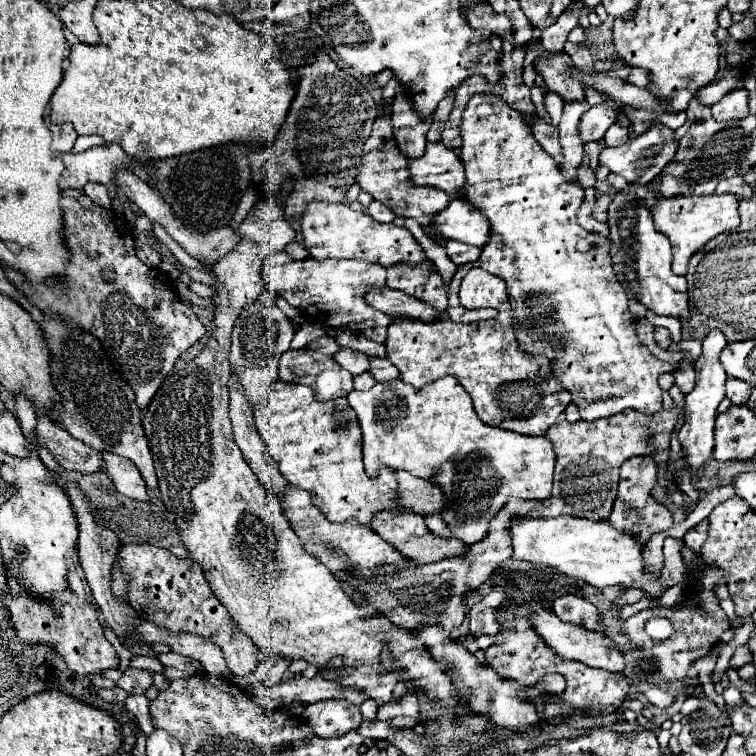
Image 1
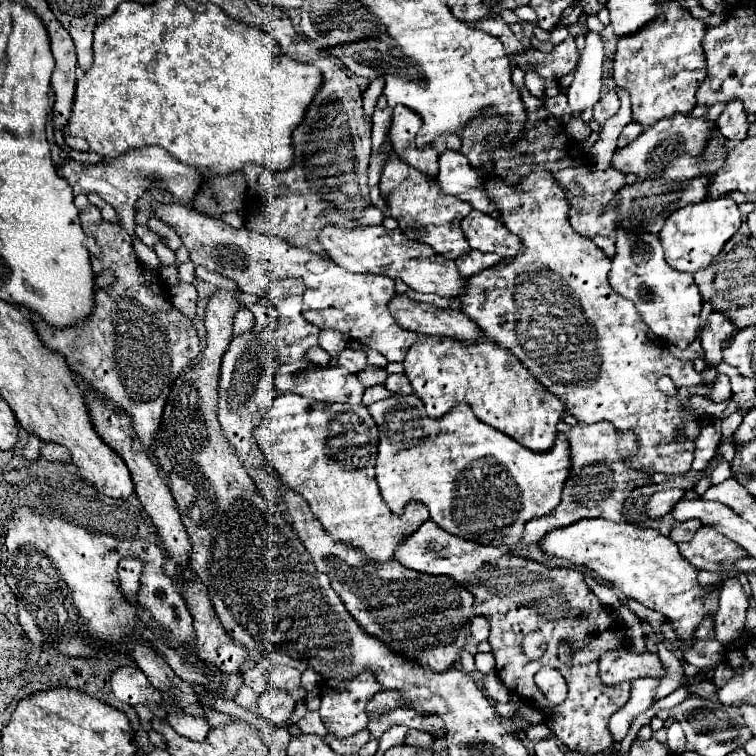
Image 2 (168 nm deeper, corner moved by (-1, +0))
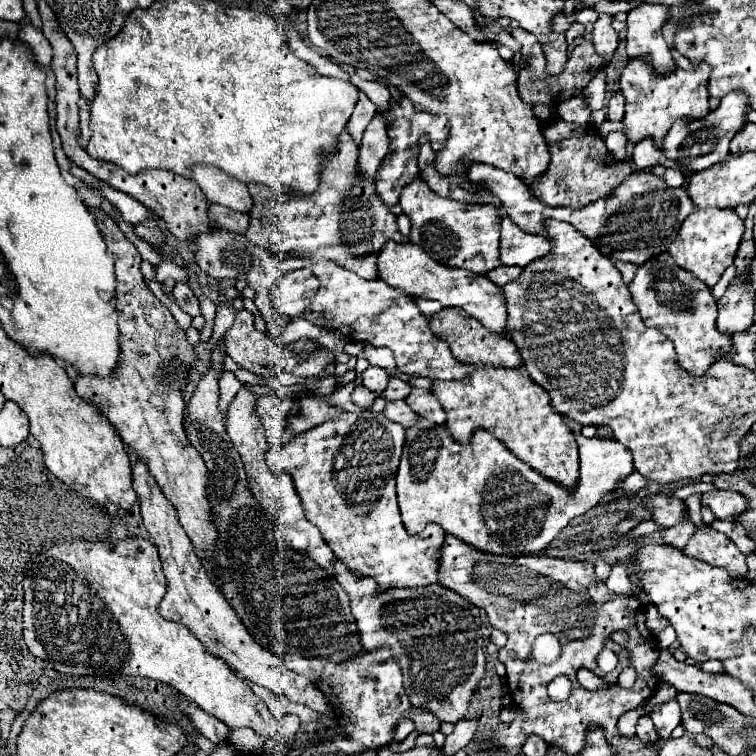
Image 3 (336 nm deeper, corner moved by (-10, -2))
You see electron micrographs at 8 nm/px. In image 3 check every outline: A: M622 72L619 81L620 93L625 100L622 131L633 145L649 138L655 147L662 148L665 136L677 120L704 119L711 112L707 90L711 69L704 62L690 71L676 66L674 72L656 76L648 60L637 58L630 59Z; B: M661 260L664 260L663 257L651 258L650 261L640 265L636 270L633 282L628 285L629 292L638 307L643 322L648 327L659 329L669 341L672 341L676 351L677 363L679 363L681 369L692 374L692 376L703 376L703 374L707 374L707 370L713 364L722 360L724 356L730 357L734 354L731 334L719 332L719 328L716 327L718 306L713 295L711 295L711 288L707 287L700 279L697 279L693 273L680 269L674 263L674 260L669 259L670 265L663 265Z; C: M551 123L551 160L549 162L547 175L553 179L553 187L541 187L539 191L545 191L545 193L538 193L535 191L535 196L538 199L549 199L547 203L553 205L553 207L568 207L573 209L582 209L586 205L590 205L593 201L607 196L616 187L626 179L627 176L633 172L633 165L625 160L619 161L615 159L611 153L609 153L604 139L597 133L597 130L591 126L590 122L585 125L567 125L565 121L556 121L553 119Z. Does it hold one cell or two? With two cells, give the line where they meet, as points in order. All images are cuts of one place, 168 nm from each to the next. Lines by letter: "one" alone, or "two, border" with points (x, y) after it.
A: one
B: one
C: one

